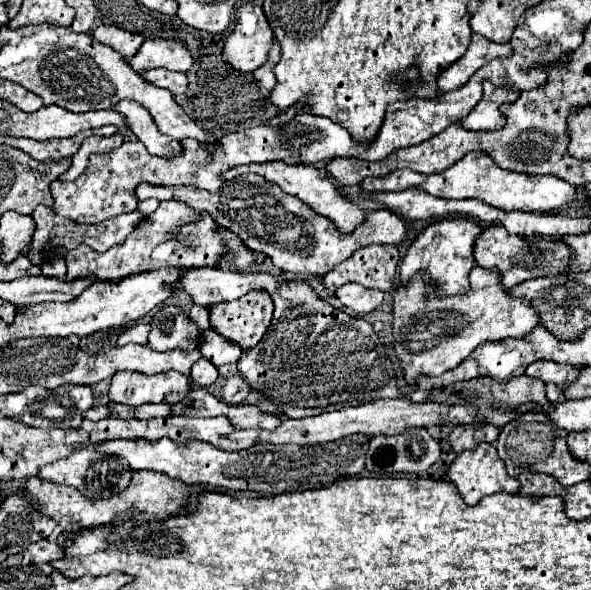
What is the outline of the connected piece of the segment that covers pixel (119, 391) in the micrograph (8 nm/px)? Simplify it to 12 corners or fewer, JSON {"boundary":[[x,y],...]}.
{"boundary":[[178,371],[116,373],[110,401],[178,403],[190,389]]}

